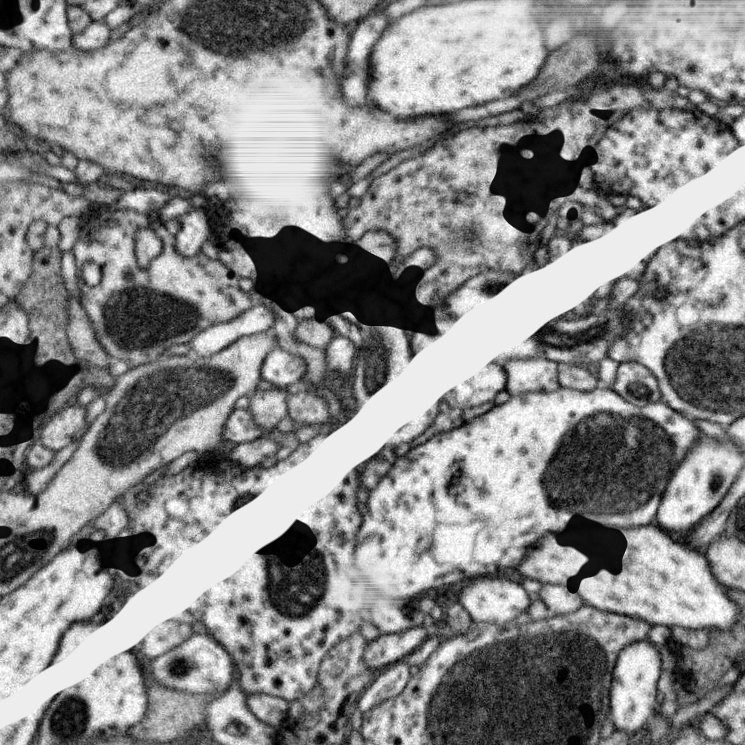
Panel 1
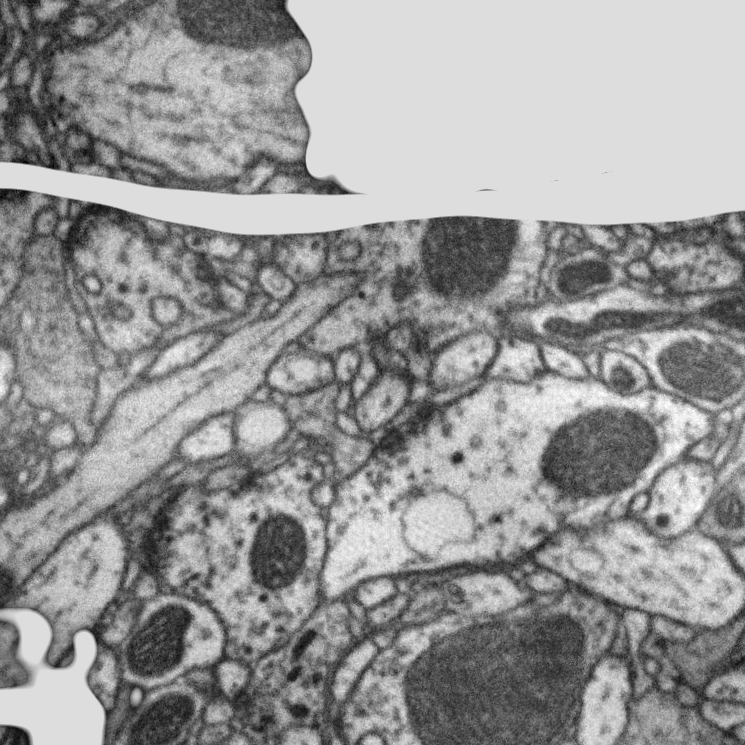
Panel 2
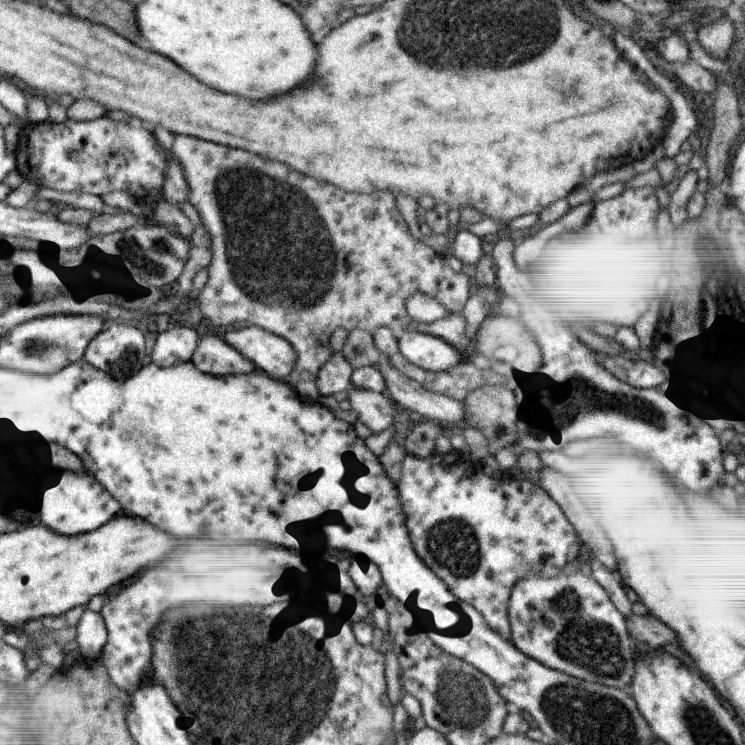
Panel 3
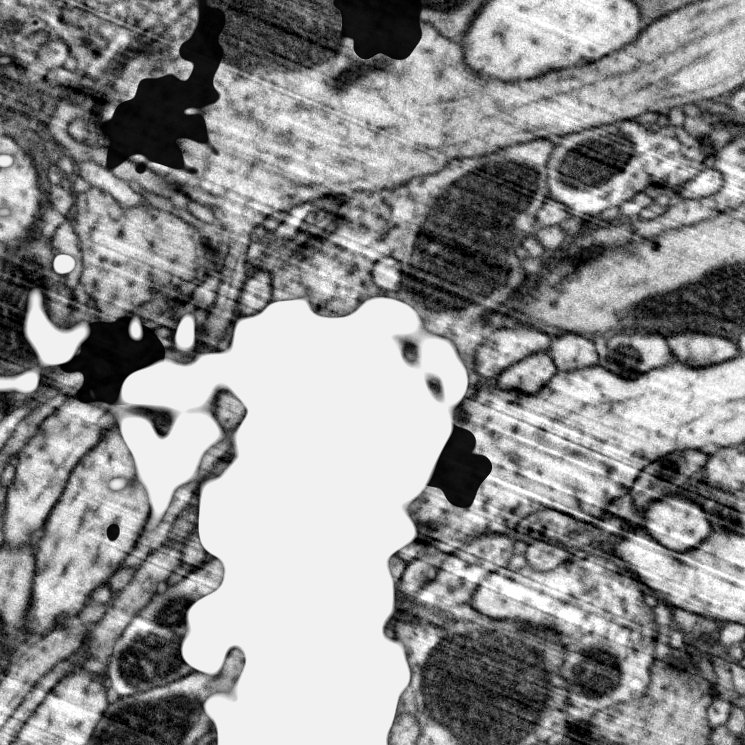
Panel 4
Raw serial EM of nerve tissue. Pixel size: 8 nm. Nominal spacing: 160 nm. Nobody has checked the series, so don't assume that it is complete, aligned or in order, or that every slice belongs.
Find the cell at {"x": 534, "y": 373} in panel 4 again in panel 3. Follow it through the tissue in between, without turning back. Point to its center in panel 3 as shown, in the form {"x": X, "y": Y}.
{"x": 212, "y": 356}

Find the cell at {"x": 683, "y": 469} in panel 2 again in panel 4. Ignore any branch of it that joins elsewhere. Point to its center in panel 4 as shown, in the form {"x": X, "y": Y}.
{"x": 677, "y": 523}

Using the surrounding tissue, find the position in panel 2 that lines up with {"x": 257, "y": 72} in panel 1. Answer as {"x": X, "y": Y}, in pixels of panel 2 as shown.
{"x": 260, "y": 52}

